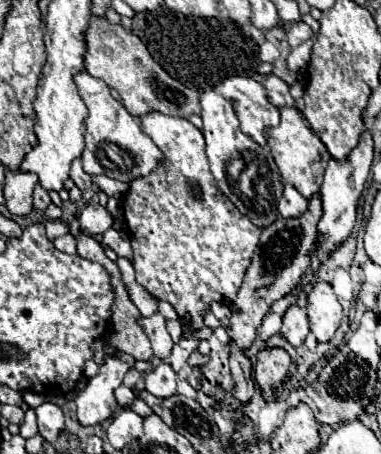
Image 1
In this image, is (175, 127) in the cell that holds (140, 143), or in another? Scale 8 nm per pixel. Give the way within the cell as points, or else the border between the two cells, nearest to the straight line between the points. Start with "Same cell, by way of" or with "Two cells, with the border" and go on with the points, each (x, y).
Two cells, with the border (156, 167), (162, 161), (162, 151), (152, 142), (152, 139), (147, 134), (142, 132), (139, 117)

